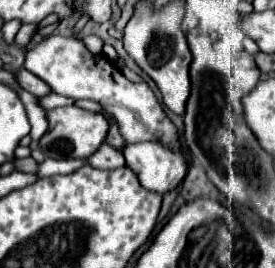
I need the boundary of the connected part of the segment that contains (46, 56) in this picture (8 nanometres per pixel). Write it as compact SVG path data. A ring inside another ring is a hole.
M48 36L36 48L28 50L24 68L30 70L32 74L36 74L38 78L46 80L46 84L56 94L70 96L74 100L86 98L86 100L98 102L104 108L104 112L108 112L116 118L116 122L120 126L120 134L124 136L124 140L128 144L140 142L140 140L158 140L168 146L180 148L178 136L176 136L176 126L162 110L162 104L158 102L152 88L146 82L140 82L140 84L130 82L126 76L120 74L120 70L118 70L118 84L116 84L114 62L110 62L110 68L98 68L96 60L98 60L98 56L94 56L84 46L82 40Z

